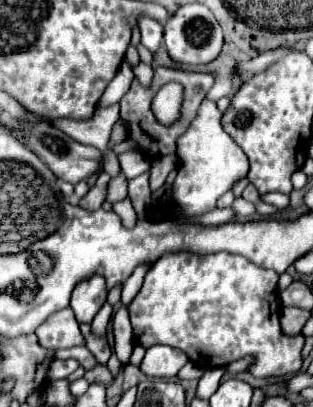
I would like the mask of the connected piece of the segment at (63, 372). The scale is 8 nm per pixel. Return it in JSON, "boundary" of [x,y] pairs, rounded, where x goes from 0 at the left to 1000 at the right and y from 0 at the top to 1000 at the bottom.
{"boundary":[[[179,882],[160,892],[160,907],[153,907],[153,936],[179,936],[179,931],[204,931],[217,926],[224,916],[236,916],[249,902],[249,887],[243,882]]]}

